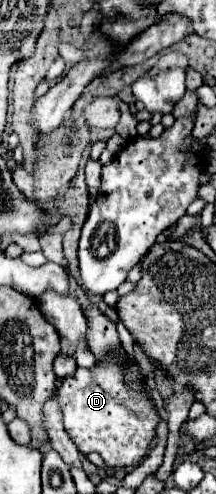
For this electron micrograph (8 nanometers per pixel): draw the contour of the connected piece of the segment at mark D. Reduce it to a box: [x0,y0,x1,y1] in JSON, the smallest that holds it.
[56,355,158,467]

